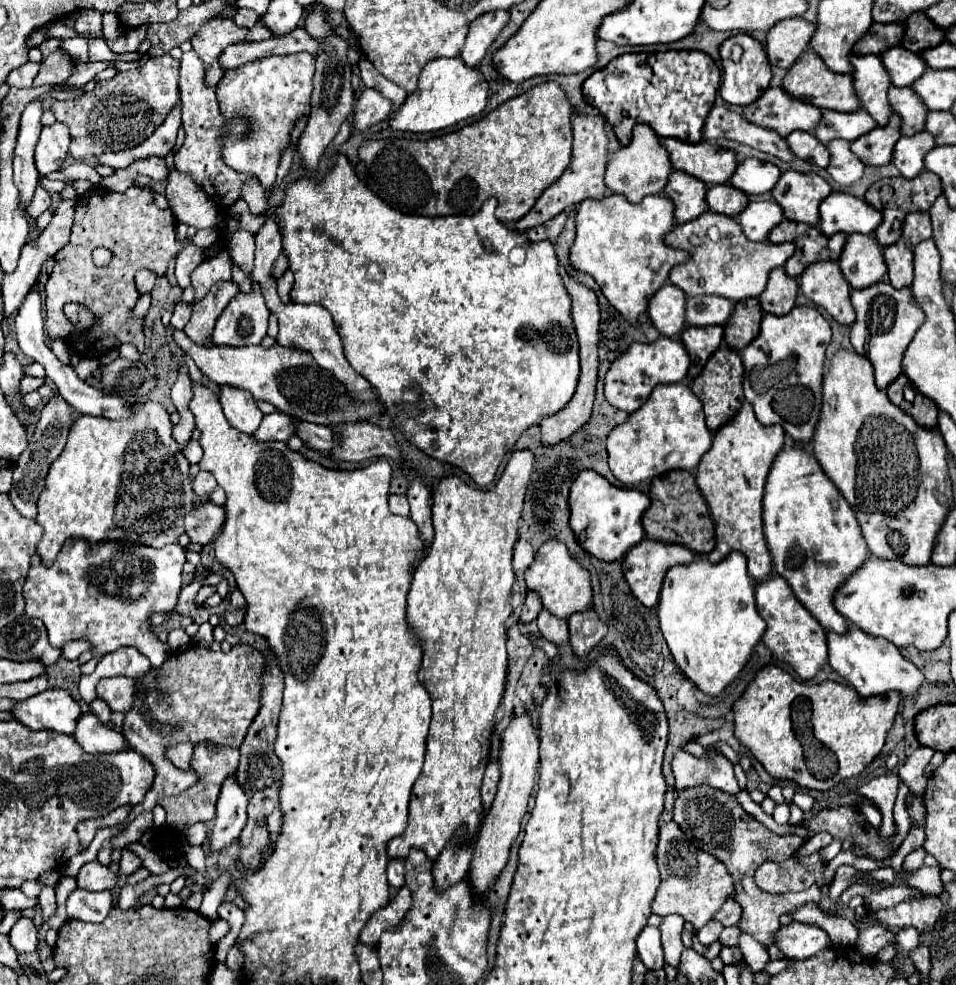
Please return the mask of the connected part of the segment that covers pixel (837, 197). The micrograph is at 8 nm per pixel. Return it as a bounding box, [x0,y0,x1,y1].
[819,193,883,237]

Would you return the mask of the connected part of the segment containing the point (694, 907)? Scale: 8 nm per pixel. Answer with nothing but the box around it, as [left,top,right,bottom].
[651,823,735,929]

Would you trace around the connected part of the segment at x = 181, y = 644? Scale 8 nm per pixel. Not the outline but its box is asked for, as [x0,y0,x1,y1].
[167,629,191,653]

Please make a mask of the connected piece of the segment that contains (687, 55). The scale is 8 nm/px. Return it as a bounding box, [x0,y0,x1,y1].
[583,51,719,147]

